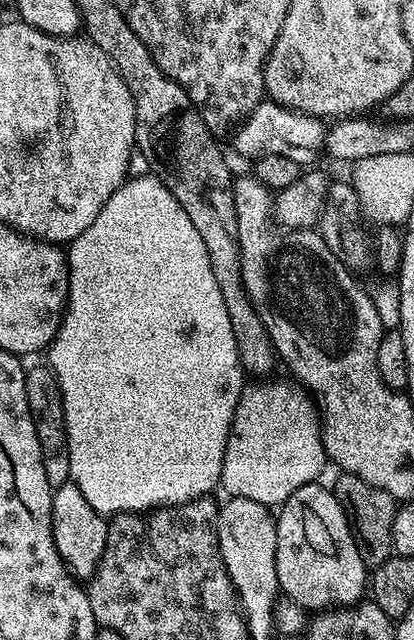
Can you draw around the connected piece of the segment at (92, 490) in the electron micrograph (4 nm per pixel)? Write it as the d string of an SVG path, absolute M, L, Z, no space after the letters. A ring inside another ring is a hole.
M131 176L121 188L117 188L117 192L113 192L113 196L109 196L109 200L105 200L105 208L97 212L97 220L93 220L93 224L89 224L89 228L85 228L81 236L73 239L65 253L67 267L71 270L67 309L63 312L63 322L45 357L61 388L70 481L81 488L85 500L89 500L95 511L104 516L146 512L160 506L179 506L182 502L192 502L195 498L210 495L211 489L220 485L219 477L231 435L231 421L245 385L245 371L239 362L237 340L233 340L229 312L225 310L225 300L221 296L221 288L217 286L217 276L213 276L213 262L205 248L201 232L197 232L193 220L189 220L189 216L185 214L185 208L181 208L173 192L169 192L161 179L154 176Z

